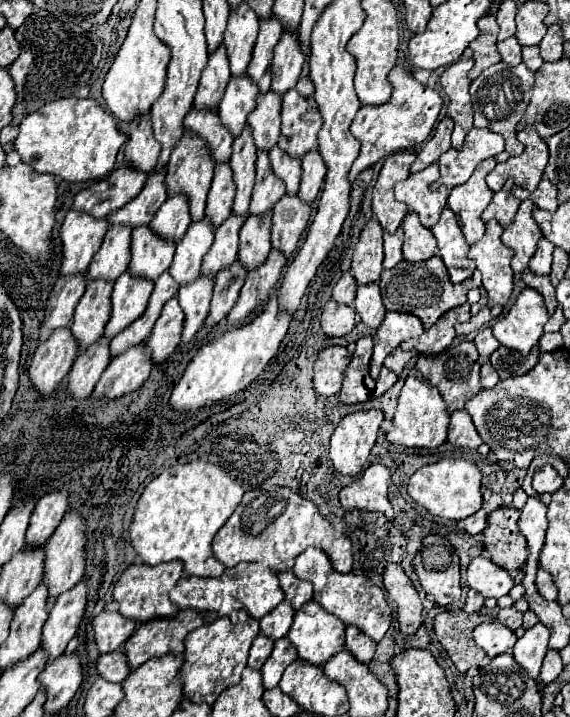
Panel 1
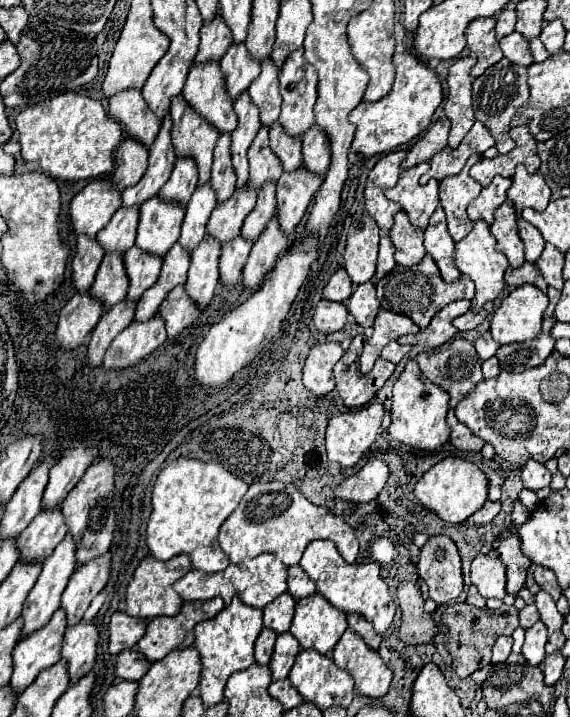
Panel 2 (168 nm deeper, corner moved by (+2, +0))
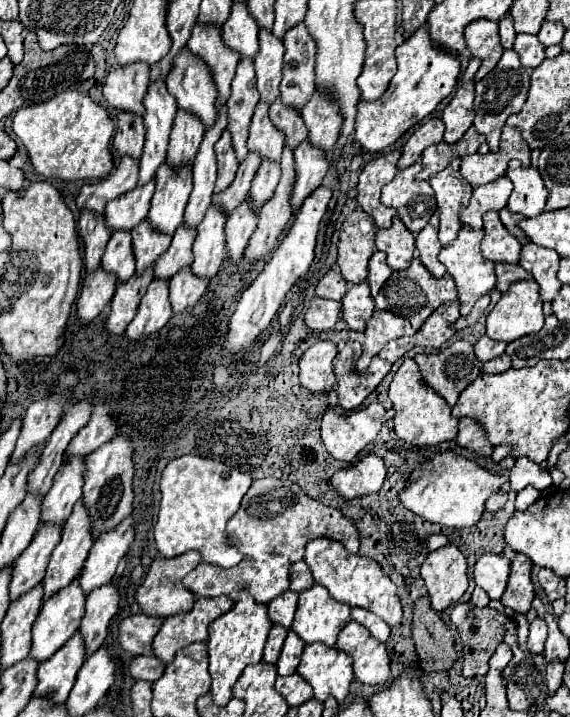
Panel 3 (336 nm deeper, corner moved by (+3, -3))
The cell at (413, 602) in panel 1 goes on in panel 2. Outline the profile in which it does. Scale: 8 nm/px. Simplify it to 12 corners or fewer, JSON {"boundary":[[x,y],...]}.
{"boundary":[[400,583],[400,639],[434,643],[440,633],[416,583]]}

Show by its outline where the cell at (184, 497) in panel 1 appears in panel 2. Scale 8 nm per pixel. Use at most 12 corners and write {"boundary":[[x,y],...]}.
{"boundary":[[180,457],[152,491],[150,555],[218,573],[218,531],[248,485]]}

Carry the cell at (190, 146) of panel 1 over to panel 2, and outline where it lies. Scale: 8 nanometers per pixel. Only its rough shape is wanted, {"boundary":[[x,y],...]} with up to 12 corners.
{"boundary":[[182,95],[172,97],[172,143],[210,179],[220,131]]}

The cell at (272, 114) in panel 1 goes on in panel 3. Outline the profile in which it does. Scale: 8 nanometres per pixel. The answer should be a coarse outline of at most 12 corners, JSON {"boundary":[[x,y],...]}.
{"boundary":[[259,30],[255,74],[261,100],[279,98],[283,52],[279,38]]}

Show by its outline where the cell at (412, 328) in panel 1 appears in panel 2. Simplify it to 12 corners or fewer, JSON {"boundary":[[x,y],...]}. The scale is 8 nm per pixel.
{"boundary":[[380,311],[374,335],[360,355],[360,371],[368,373],[380,351],[402,335],[416,335],[418,325],[406,315]]}

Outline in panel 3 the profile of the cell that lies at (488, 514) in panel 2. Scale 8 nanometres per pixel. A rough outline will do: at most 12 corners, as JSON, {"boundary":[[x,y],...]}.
{"boundary":[[495,492],[485,512],[495,514],[505,506],[507,494]]}

